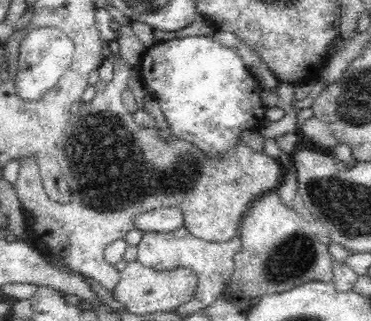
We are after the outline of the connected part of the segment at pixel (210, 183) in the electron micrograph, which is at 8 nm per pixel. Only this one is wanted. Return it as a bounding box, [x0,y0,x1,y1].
[16,42,284,292]

